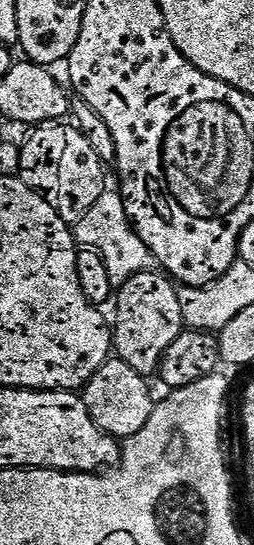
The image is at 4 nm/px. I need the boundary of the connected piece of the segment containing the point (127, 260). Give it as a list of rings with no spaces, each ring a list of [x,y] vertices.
[[[106,191],[101,194],[95,205],[75,224],[75,240],[78,246],[94,249],[99,251],[99,255],[103,255],[103,263],[107,263],[107,271],[111,275],[114,287],[127,283],[131,275],[147,273],[154,268],[155,262],[151,251],[134,231],[120,192]]]

